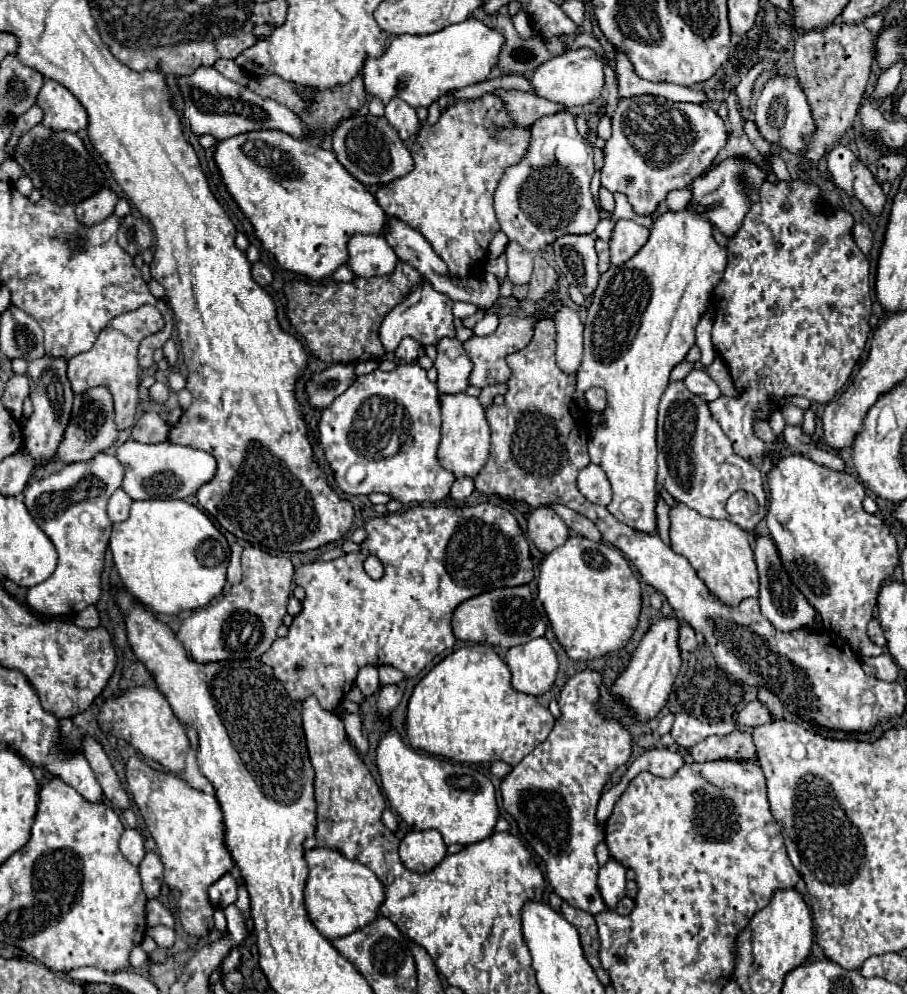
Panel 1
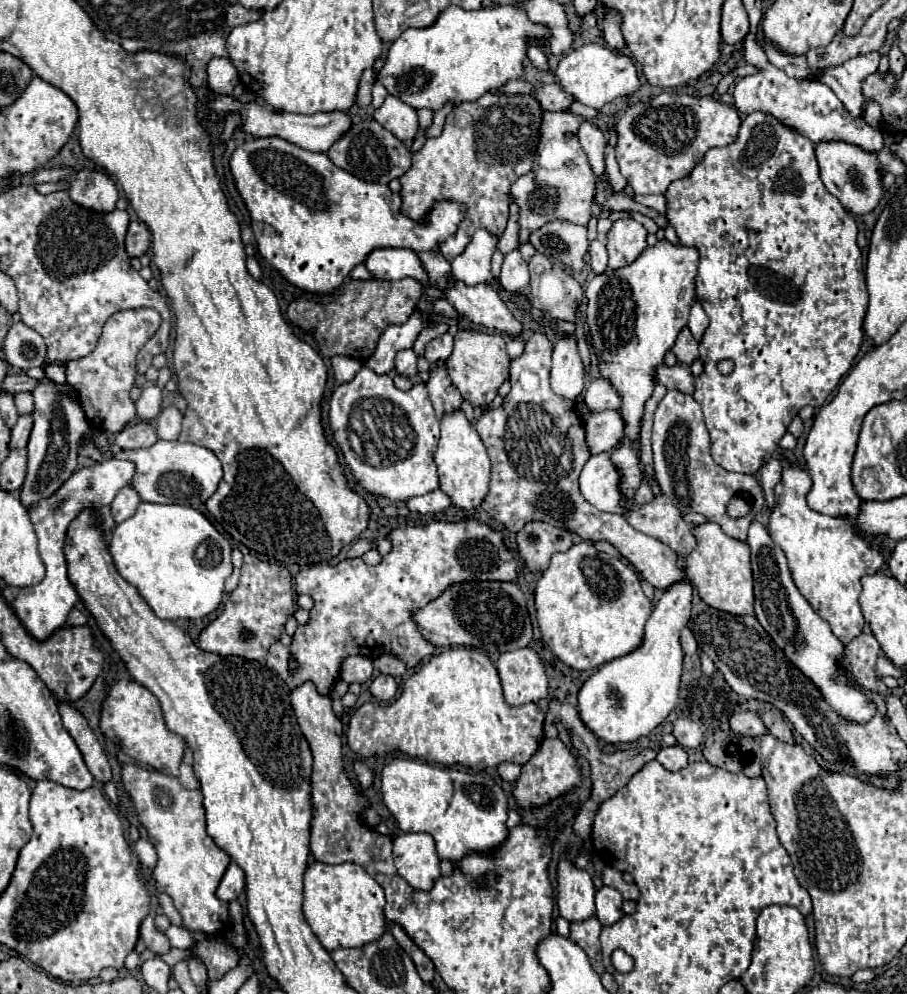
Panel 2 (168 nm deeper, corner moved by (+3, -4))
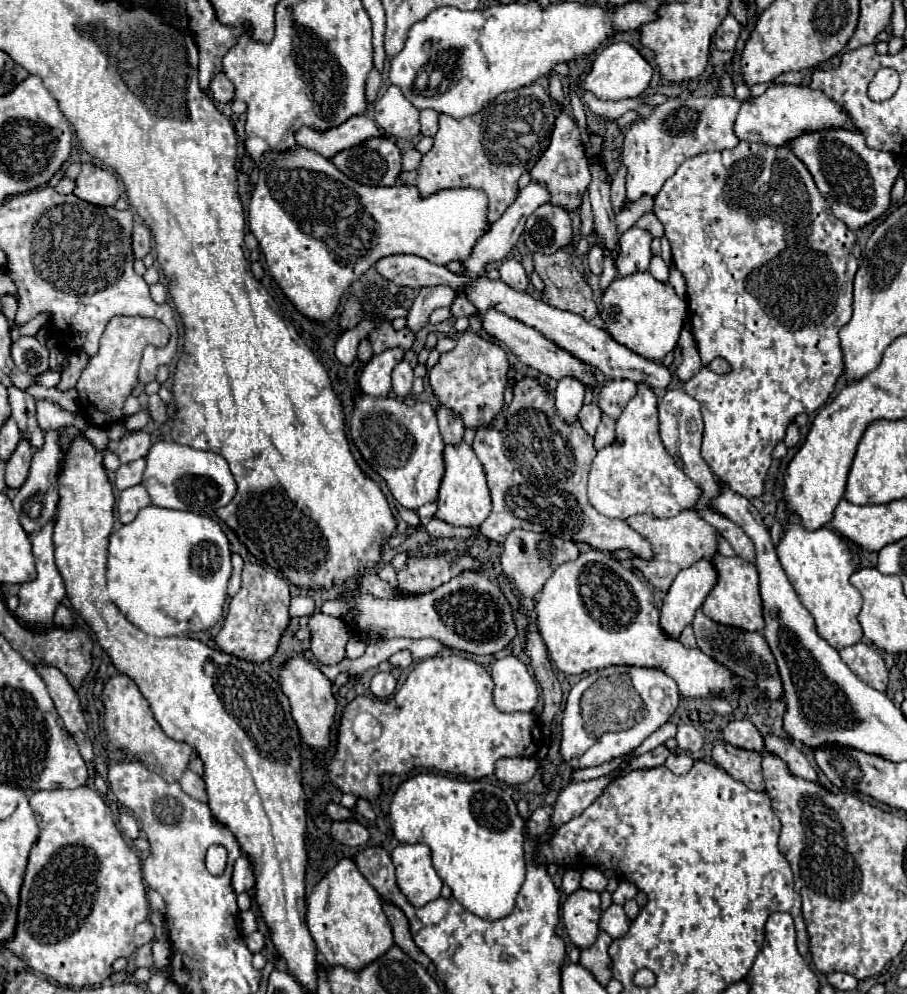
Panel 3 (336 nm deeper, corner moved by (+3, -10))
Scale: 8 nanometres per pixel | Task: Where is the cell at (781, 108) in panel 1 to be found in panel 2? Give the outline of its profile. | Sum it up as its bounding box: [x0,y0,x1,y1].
[665,114,867,474]

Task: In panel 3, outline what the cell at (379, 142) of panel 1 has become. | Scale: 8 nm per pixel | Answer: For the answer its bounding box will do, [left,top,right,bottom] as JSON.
[331,136,403,186]

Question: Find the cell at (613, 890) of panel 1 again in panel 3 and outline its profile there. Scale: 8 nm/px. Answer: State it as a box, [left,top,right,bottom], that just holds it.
[599,902,631,938]

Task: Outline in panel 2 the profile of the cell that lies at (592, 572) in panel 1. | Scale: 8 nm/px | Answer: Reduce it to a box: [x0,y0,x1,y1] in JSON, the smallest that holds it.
[535,542,653,670]

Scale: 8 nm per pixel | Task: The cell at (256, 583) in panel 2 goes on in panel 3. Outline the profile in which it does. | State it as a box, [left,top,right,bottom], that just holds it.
[215,563,291,664]

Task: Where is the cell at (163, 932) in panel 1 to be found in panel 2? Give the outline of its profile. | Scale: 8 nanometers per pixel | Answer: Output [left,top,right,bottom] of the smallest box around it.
[139,916,171,954]

